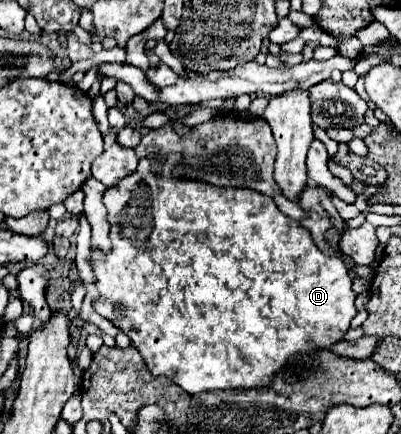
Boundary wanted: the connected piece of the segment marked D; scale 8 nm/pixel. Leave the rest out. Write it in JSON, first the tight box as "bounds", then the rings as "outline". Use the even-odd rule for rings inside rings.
{"bounds":[90,153,356,393],"outline":[[[170,153],[166,157],[160,157],[156,161],[156,167],[160,173],[152,173],[152,161],[142,159],[138,163],[138,169],[118,183],[110,185],[104,191],[102,203],[108,209],[108,223],[110,223],[110,241],[112,249],[110,253],[102,253],[100,249],[90,253],[90,263],[96,275],[96,287],[100,291],[100,301],[94,299],[94,309],[102,317],[110,319],[120,331],[124,331],[132,345],[142,353],[148,369],[152,375],[164,375],[176,385],[180,385],[186,393],[204,393],[204,391],[216,391],[216,389],[238,389],[238,387],[264,387],[274,381],[276,373],[286,371],[292,365],[292,357],[296,353],[306,353],[312,349],[328,349],[332,343],[344,339],[344,333],[350,329],[350,321],[356,315],[354,307],[354,291],[352,291],[352,279],[342,263],[340,257],[324,255],[308,229],[304,229],[296,219],[290,219],[284,215],[272,197],[262,195],[252,189],[234,189],[234,187],[216,187],[208,185],[204,181],[190,181],[174,175],[176,165],[180,165],[180,153]]]}

